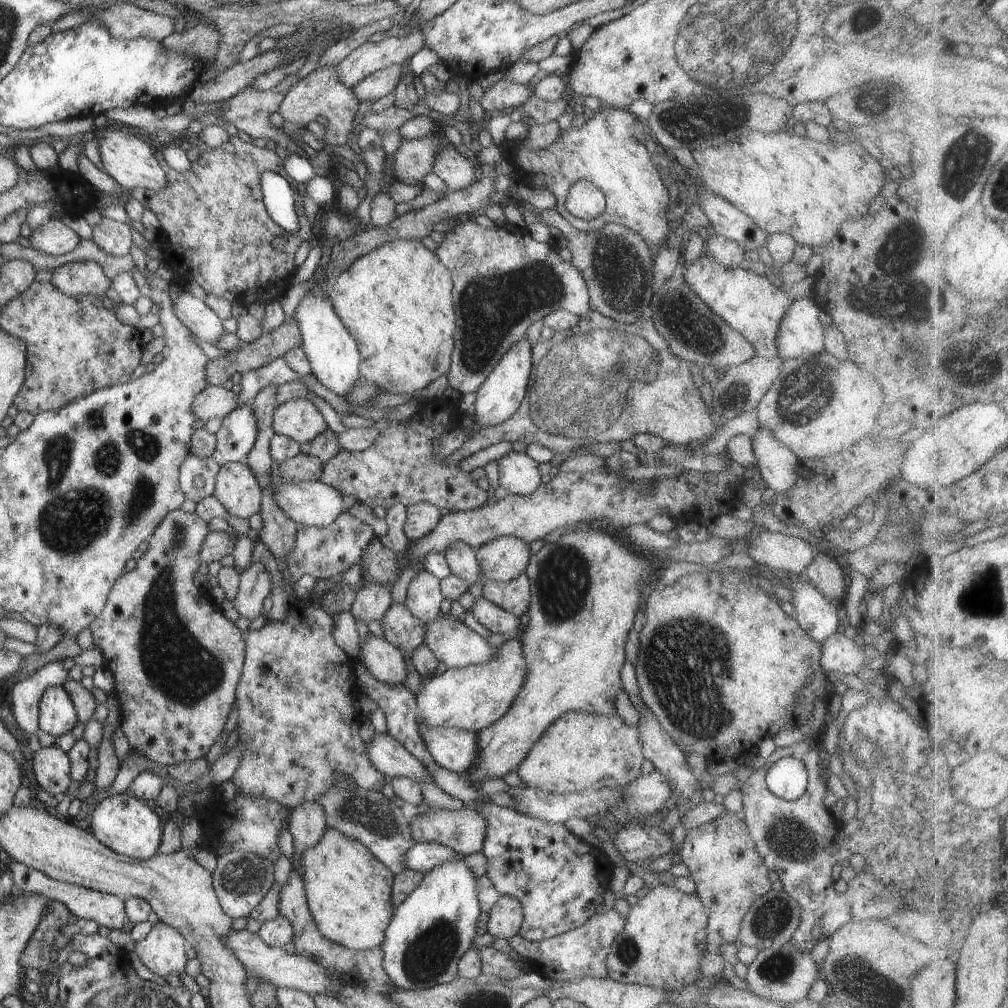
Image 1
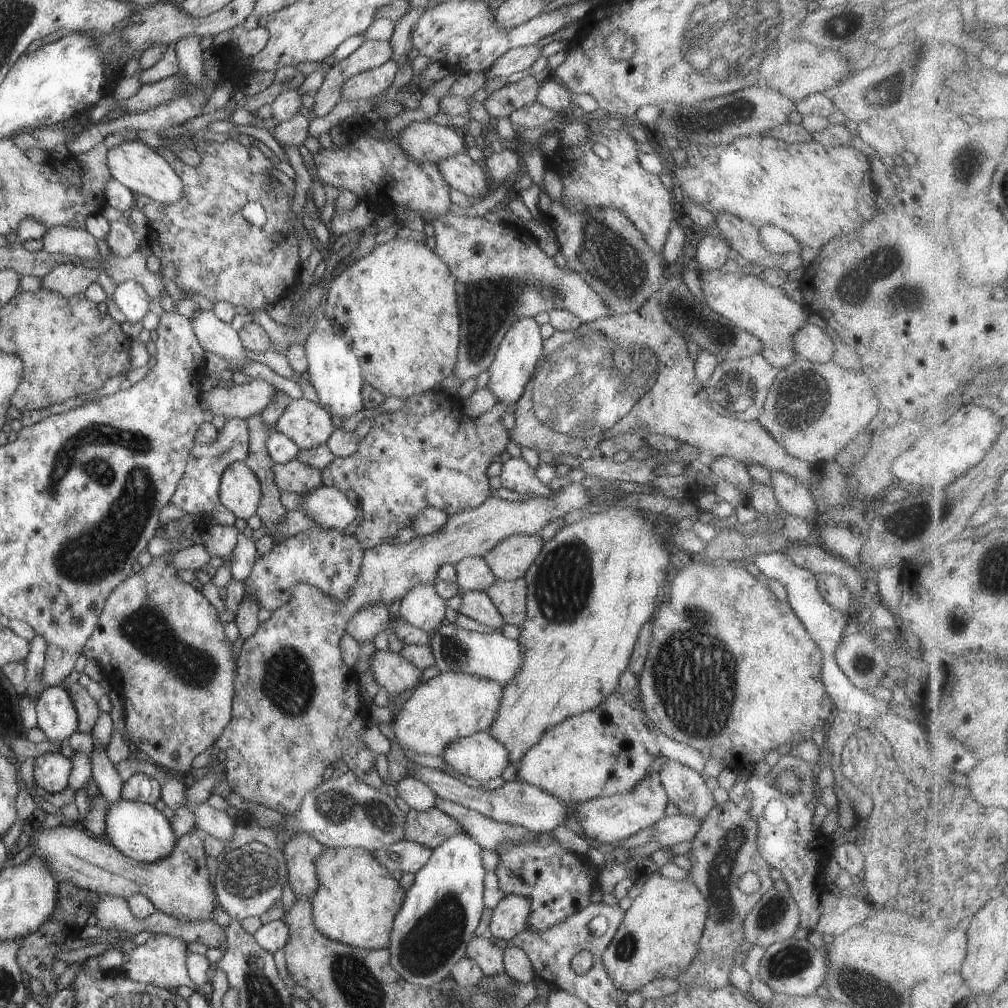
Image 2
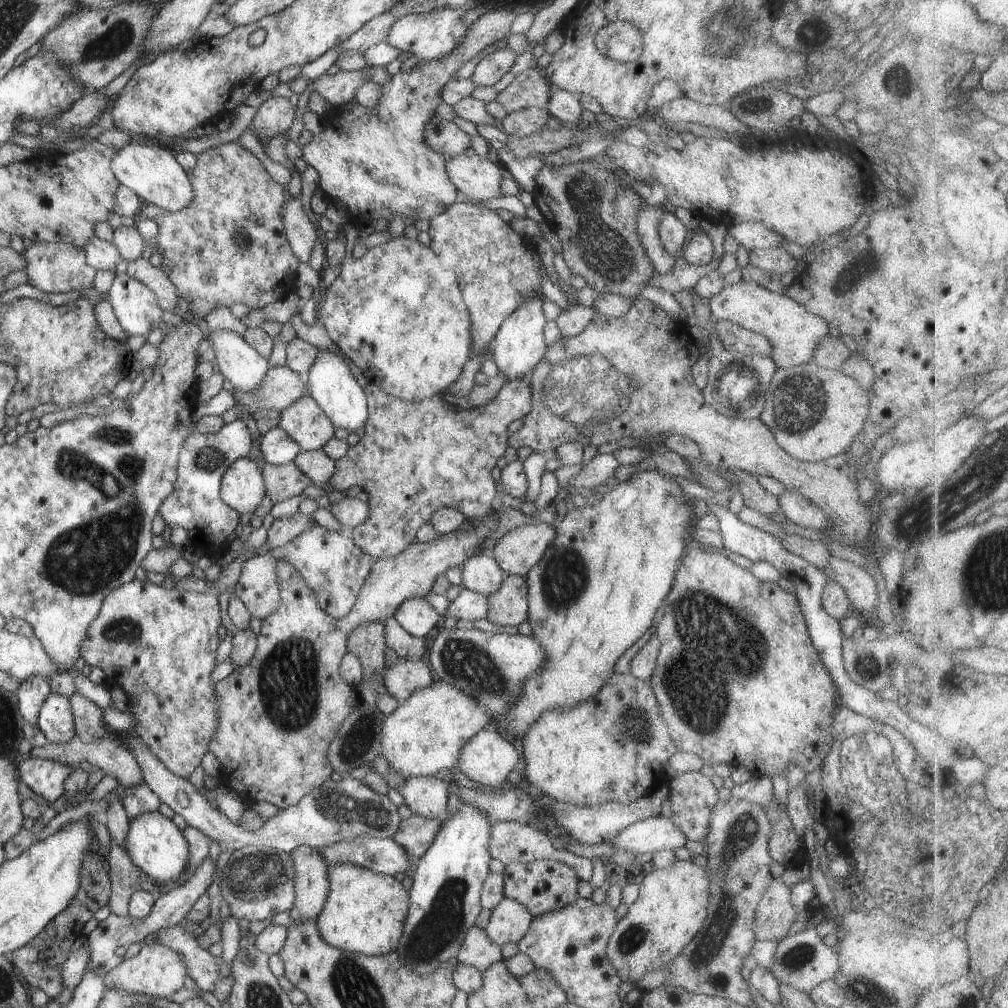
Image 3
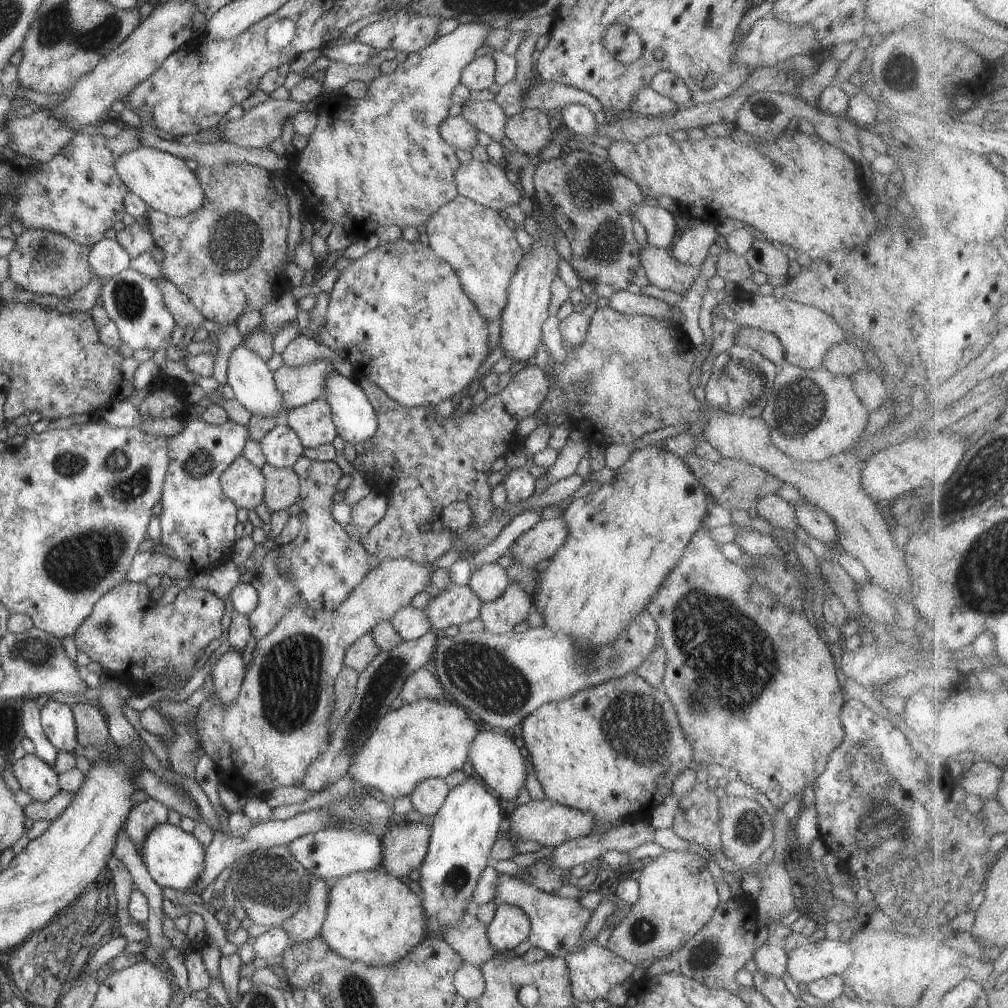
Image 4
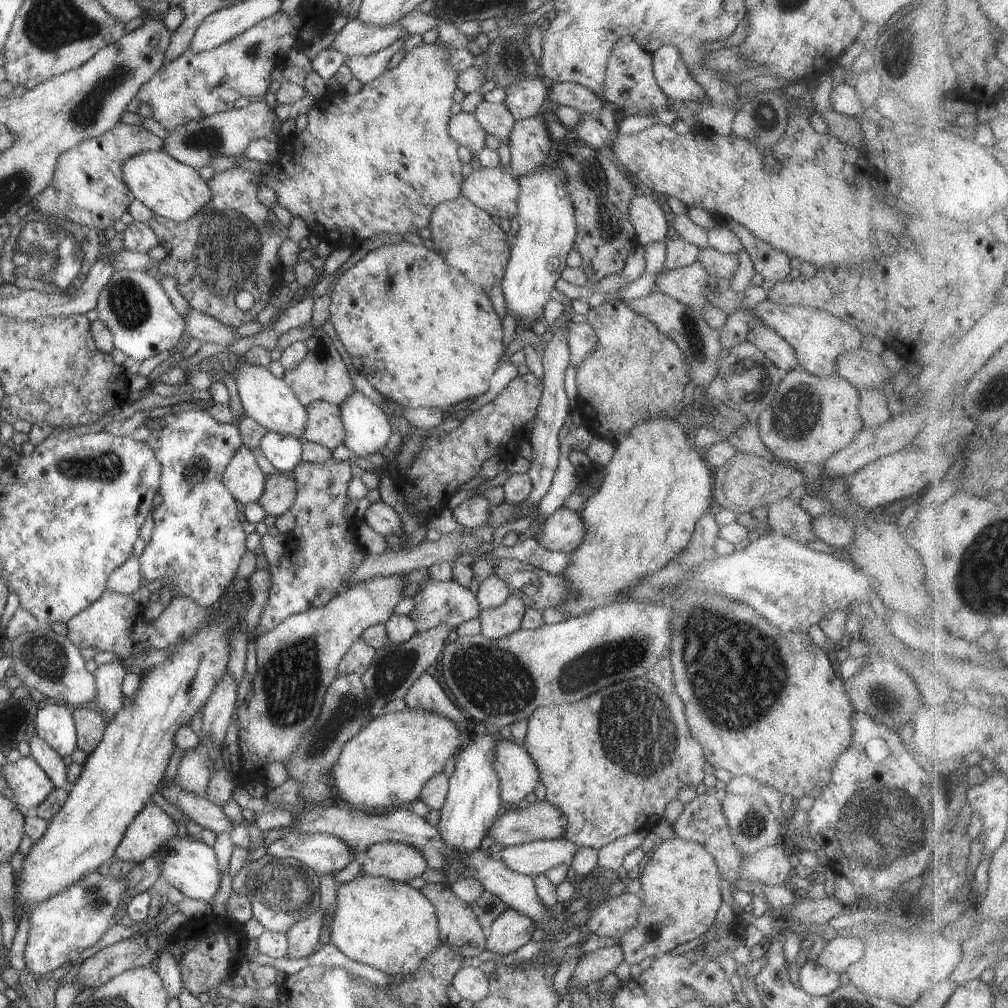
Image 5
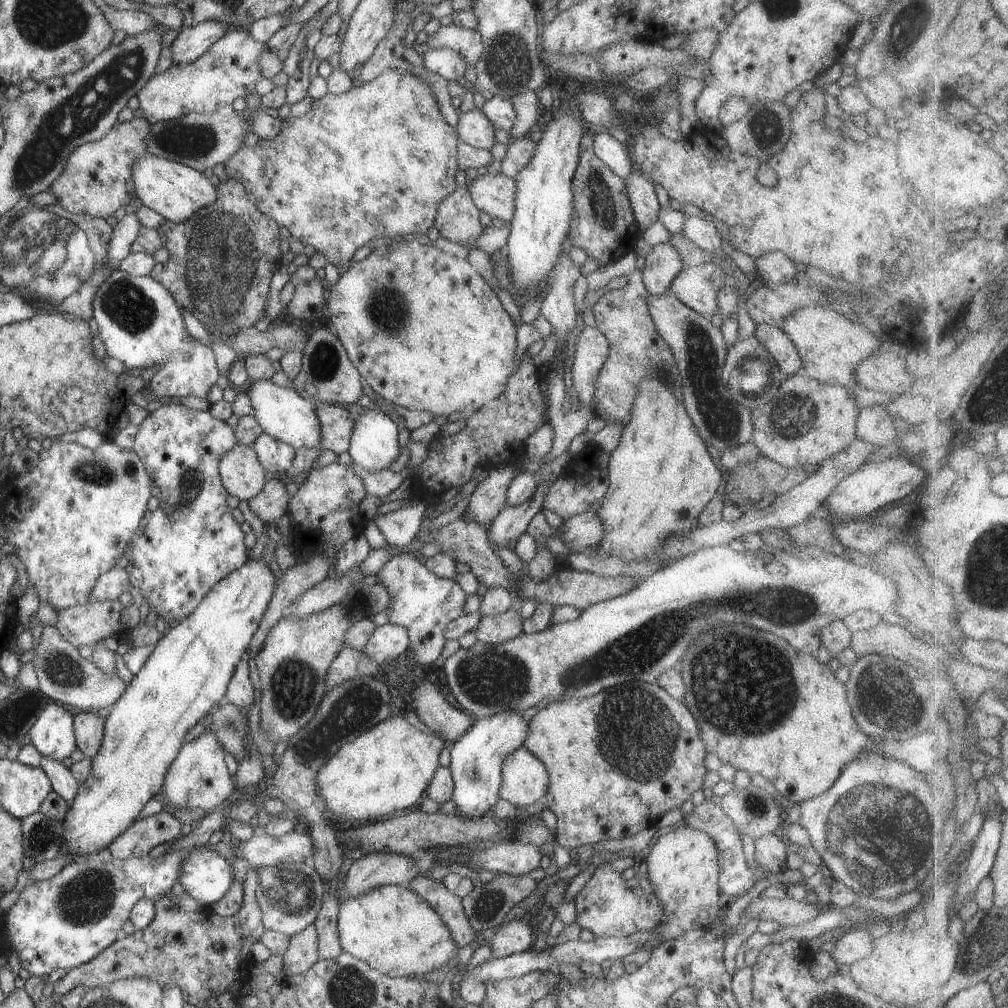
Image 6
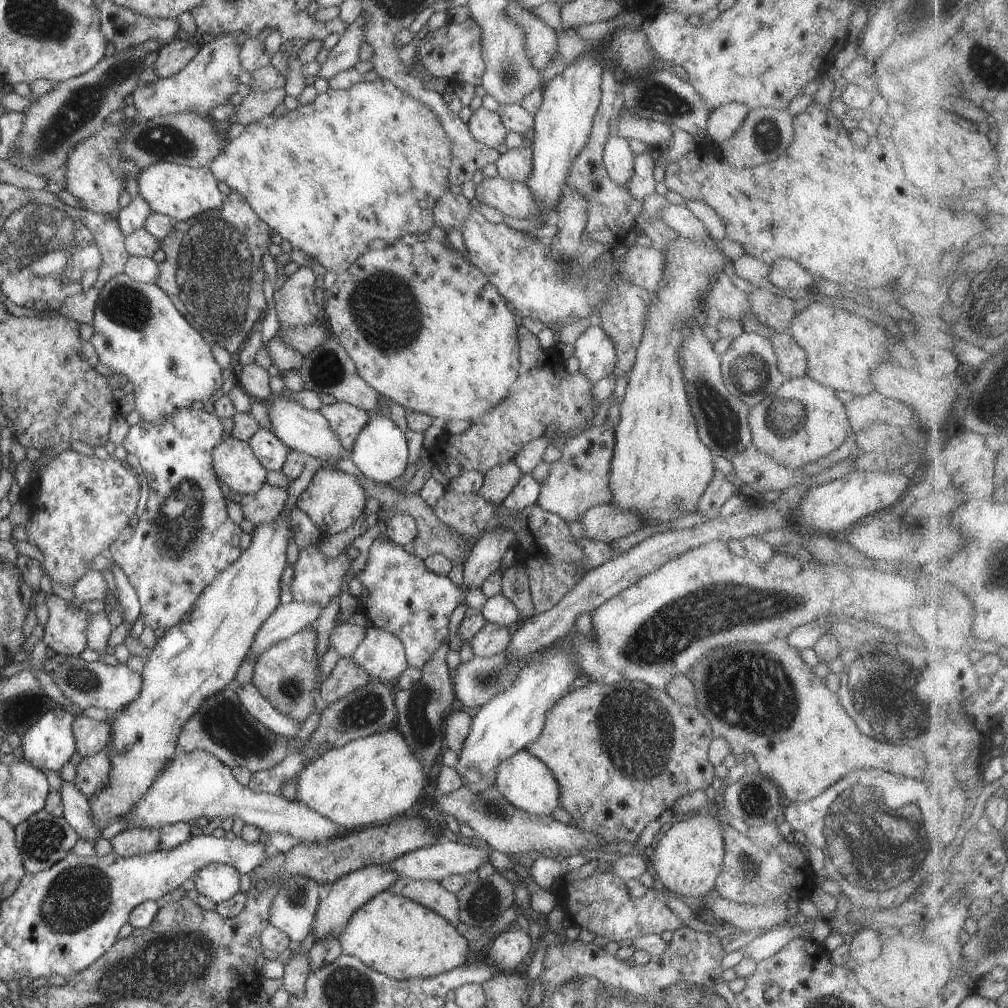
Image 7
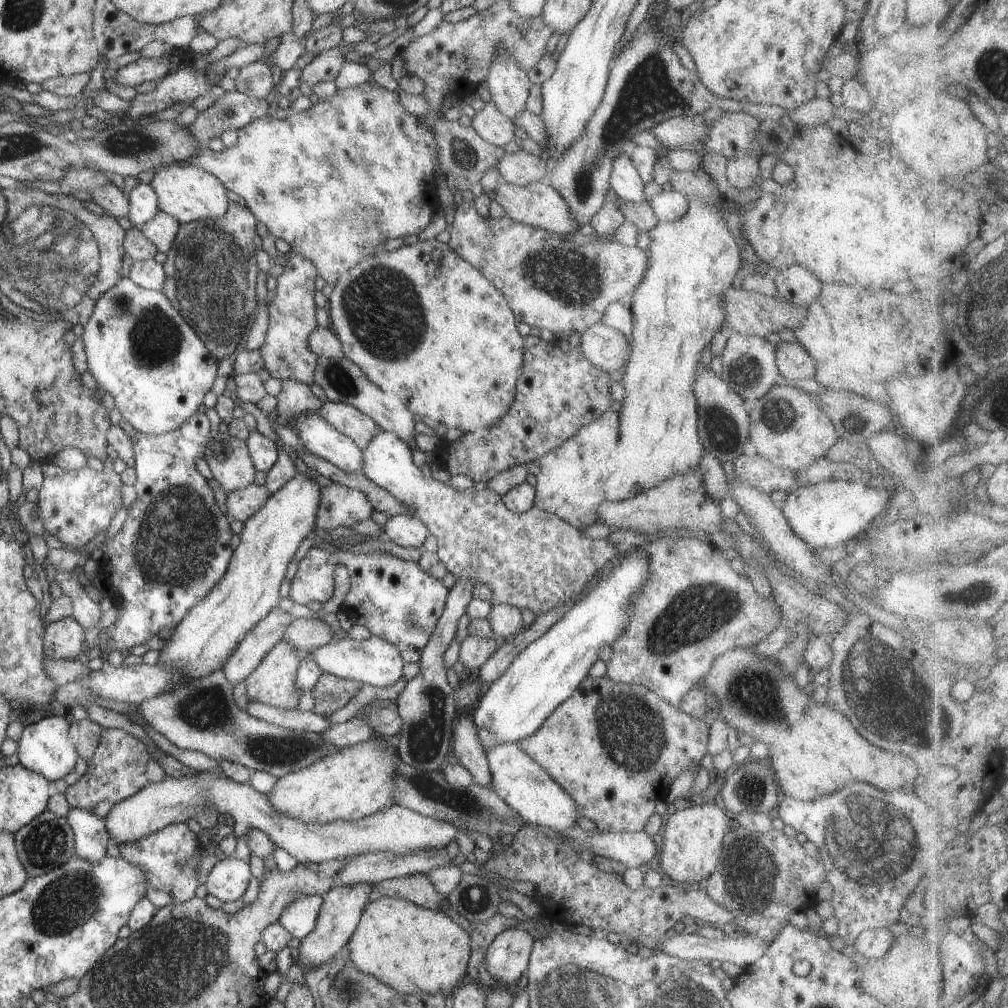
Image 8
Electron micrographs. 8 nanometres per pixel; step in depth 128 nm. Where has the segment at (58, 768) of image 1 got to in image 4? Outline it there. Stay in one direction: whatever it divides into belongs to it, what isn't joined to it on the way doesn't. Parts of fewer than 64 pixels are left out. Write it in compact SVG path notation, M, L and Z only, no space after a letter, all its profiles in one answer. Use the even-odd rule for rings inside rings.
M25 753L23 758L15 759L8 768L20 789L36 801L51 800L59 792L58 774L34 754Z

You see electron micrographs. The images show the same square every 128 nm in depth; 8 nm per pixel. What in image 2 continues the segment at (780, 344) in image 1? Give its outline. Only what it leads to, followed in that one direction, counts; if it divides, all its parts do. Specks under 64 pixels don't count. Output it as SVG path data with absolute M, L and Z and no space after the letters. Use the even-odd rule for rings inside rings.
M812 318L793 334L791 348L802 359L823 364L831 361L834 344L822 323Z

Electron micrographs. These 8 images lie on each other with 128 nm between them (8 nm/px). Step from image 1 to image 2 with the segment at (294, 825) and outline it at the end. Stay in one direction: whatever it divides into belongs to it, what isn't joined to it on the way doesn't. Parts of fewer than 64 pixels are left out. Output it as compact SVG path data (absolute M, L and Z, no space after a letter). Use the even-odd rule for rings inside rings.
M305 832L293 836L283 846L283 854L287 867L288 884L294 898L307 898L313 896L317 890L317 876L313 868L313 860L323 852L323 846L307 836Z

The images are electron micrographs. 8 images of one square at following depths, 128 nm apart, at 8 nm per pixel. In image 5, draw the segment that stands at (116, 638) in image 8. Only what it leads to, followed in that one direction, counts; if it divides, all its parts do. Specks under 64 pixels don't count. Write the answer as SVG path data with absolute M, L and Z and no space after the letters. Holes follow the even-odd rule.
M206 410L171 412L157 420L161 426L157 424L156 428L155 421L149 421L151 432L143 442L153 450L155 460L161 464L158 493L162 500L153 510L151 536L138 557L139 574L147 582L163 580L163 586L167 586L173 596L189 598L201 608L212 607L231 582L245 552L246 535L236 517L236 500L221 482L223 469L242 445L241 436L236 422L218 423Z

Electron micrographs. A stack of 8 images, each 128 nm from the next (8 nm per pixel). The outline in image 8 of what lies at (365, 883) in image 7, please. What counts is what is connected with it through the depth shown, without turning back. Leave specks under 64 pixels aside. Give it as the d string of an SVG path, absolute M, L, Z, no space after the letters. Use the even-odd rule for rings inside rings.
M357 883L331 887L322 896L321 906L315 919L313 930L300 938L297 946L297 964L303 968L315 968L335 956L337 950L345 946L357 926L361 911L370 901L371 884Z

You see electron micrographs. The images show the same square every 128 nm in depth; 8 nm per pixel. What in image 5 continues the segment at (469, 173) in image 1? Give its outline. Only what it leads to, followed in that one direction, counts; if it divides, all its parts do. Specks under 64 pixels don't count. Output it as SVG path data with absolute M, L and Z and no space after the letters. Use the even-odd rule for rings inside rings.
M481 166L461 180L460 194L490 217L511 220L517 212L519 183L508 169Z

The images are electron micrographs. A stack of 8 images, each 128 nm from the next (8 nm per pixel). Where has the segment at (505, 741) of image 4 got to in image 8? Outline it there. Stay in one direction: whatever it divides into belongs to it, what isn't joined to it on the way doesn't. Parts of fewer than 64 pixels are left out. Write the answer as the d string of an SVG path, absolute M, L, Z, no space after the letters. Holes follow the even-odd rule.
M519 743L497 744L484 752L493 791L521 816L522 820L531 825L541 825L551 830L562 832L575 826L577 809L569 795L529 756L521 750Z

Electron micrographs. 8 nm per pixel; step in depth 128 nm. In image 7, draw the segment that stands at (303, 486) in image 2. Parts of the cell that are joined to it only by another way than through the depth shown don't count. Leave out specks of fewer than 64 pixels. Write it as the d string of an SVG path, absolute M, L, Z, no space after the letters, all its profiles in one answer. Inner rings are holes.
M263 483L253 494L241 495L241 514L255 525L249 546L201 591L186 616L166 629L143 659L141 690L129 704L109 720L109 776L107 784L87 800L89 816L99 830L110 820L121 819L149 784L178 753L175 740L181 726L197 712L203 700L221 692L235 678L253 642L255 632L280 603L281 572L285 550L293 535L291 521L282 510L287 499L284 488Z

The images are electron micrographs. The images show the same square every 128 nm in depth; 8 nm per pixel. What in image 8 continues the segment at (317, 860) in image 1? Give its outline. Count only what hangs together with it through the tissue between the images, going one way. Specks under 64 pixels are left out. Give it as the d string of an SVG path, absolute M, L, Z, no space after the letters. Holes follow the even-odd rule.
M379 897L365 905L345 948L348 951L350 964L369 976L375 976L395 992L404 995L413 992L425 992L425 994L447 992L450 995L466 975L465 967L470 955L470 940L469 934L440 910L421 908L402 898Z

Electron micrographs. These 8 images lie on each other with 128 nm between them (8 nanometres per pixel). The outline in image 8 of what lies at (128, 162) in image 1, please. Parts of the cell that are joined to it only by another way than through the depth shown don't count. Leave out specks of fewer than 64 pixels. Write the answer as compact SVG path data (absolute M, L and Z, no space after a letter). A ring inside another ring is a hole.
M175 163L158 168L147 184L157 194L159 210L177 219L179 224L223 216L227 212L230 202L227 199L225 185L221 184L219 179L211 173L205 172L193 164Z

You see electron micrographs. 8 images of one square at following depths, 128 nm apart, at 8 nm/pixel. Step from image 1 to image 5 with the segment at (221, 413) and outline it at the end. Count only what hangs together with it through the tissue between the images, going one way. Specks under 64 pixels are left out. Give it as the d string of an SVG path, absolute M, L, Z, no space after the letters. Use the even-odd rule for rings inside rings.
M319 327L307 340L307 354L294 369L284 370L281 380L291 389L295 398L305 407L313 401L327 401L339 407L343 400L355 390L353 382L347 374L346 365L335 351L329 336Z

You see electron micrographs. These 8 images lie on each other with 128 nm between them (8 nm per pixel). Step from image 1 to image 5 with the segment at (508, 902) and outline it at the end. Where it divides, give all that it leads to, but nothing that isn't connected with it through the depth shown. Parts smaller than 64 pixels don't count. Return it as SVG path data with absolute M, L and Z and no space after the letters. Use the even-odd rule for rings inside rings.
M505 909L488 926L485 948L497 956L511 954L529 941L534 929L533 920L513 909Z

